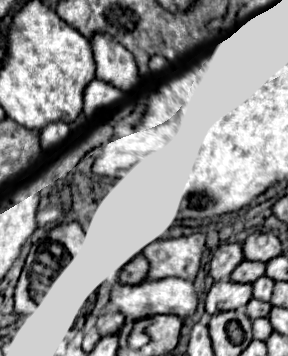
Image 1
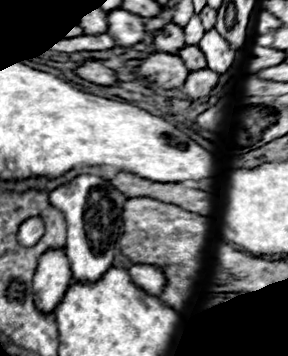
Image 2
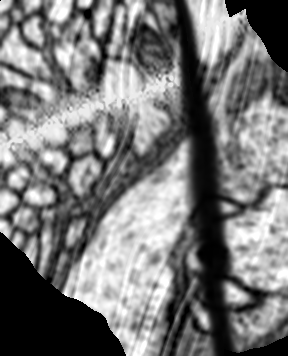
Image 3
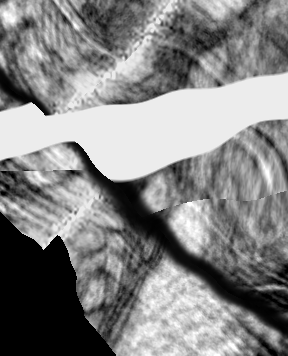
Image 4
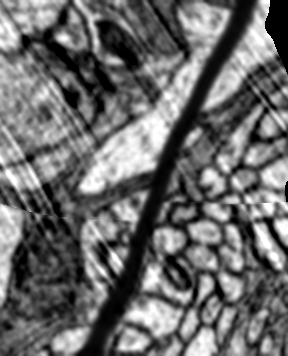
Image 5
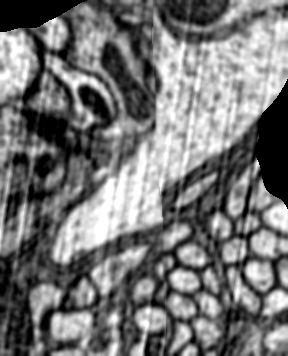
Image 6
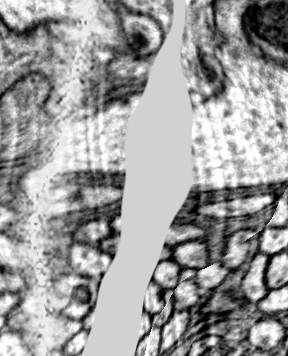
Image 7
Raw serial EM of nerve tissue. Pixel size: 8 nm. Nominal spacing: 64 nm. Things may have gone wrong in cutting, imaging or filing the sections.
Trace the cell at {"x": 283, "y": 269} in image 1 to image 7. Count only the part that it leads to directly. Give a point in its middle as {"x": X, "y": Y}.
{"x": 189, "y": 252}

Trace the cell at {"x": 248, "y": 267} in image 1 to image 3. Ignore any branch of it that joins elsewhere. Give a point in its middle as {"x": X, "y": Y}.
{"x": 81, "y": 143}

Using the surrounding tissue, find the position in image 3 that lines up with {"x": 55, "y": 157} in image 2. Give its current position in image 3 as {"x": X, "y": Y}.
{"x": 150, "y": 279}

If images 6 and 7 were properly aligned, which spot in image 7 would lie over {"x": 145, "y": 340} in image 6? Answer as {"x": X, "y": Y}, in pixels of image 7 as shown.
{"x": 82, "y": 281}

